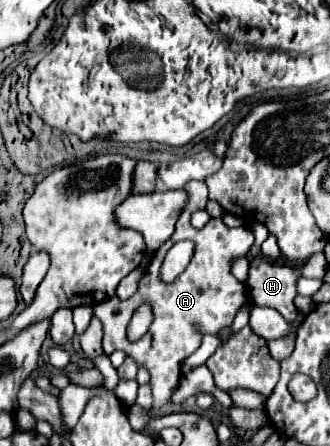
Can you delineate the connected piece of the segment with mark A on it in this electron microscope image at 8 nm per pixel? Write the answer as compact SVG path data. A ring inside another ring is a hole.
M192 181L184 187L184 191L188 191L190 199L188 199L188 205L184 207L184 211L180 213L176 231L152 257L144 277L138 283L136 295L132 295L126 301L120 301L116 297L116 299L102 301L100 305L94 305L94 315L100 319L102 329L104 329L104 343L102 343L104 353L110 355L112 351L122 349L126 355L134 357L138 361L138 365L146 365L150 369L150 373L152 373L150 385L152 385L152 399L154 399L152 411L158 411L160 407L170 403L170 397L174 395L174 389L180 383L182 361L186 357L190 357L200 347L202 335L206 335L206 333L216 335L222 327L232 325L236 311L248 301L248 297L246 297L248 291L238 279L234 279L234 275L230 273L230 265L236 257L242 257L250 251L250 247L254 245L254 233L248 227L228 229L218 219L208 221L202 229L194 229L190 225L190 215L194 211L206 207L208 189L206 189L204 181L202 183ZM182 239L194 241L194 255L192 255L188 267L178 275L178 279L174 283L164 283L160 279L160 267L162 267L164 255L174 243L182 241ZM142 303L148 303L152 307L154 321L152 321L148 333L142 337L142 341L130 343L126 339L126 325L128 325L132 313Z

